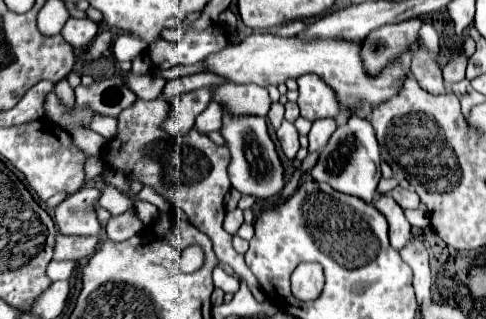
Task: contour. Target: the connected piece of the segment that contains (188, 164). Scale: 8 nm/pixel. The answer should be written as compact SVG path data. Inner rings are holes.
M138 99L134 105L124 109L118 119L118 135L116 139L108 141L102 153L102 159L112 169L124 173L126 183L140 181L142 185L152 187L158 195L164 195L178 211L186 213L188 219L196 229L212 239L214 253L222 265L230 265L236 275L242 275L248 283L248 289L256 297L256 301L266 301L256 277L250 273L248 265L244 263L244 255L236 253L232 247L232 235L222 229L224 221L224 197L230 191L230 151L226 147L214 145L208 137L200 135L196 129L188 133L184 143L174 141L174 137L166 137L158 129L158 125L168 117L170 103L166 99L142 101ZM196 171L196 175L194 175ZM192 175L192 177L190 177ZM186 183L186 185L184 185Z

